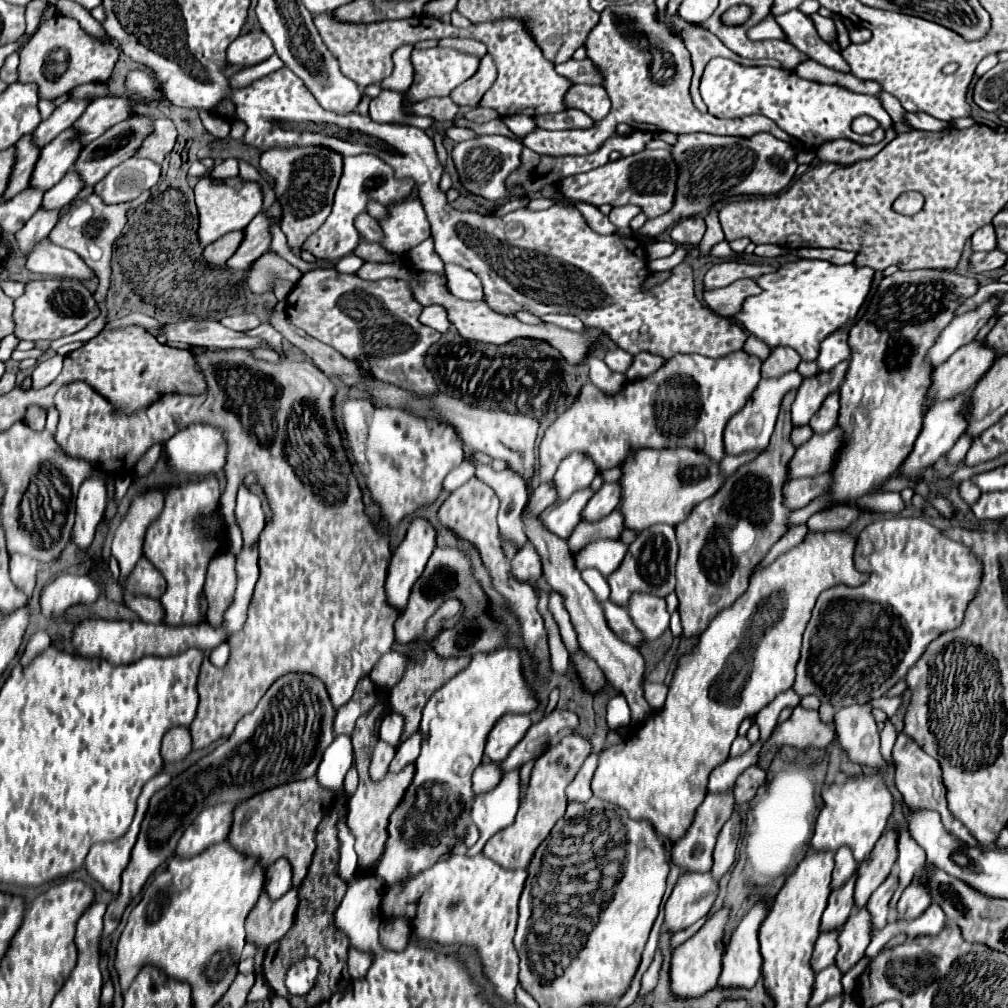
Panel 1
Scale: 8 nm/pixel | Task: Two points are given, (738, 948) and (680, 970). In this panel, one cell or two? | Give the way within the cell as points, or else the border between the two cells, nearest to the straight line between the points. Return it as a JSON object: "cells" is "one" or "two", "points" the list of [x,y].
{"cells":"two","points":[[717,985],[721,974],[722,958],[725,949]]}

